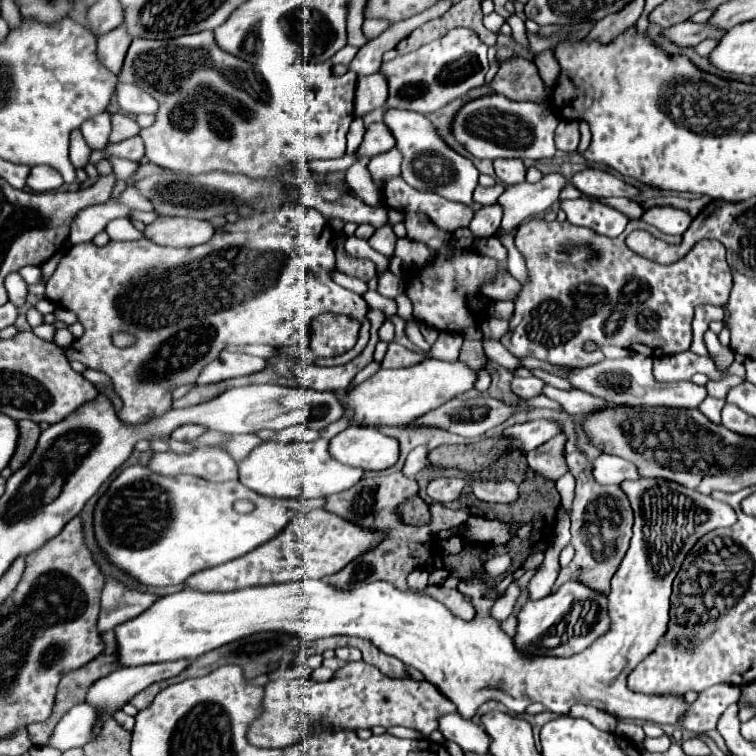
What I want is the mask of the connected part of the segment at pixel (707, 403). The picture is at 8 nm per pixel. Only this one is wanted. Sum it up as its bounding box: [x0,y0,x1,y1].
[699,396,725,423]

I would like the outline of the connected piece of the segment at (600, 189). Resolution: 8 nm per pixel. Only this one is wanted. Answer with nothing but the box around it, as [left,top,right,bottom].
[572,169,640,197]

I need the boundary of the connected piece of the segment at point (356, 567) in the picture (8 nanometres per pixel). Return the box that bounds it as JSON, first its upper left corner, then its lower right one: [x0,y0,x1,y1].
[324,473,468,589]

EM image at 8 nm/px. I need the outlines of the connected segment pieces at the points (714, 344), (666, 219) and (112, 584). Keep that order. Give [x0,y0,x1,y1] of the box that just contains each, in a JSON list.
[[704,331,734,369],[642,207,692,235],[98,581,156,633]]

